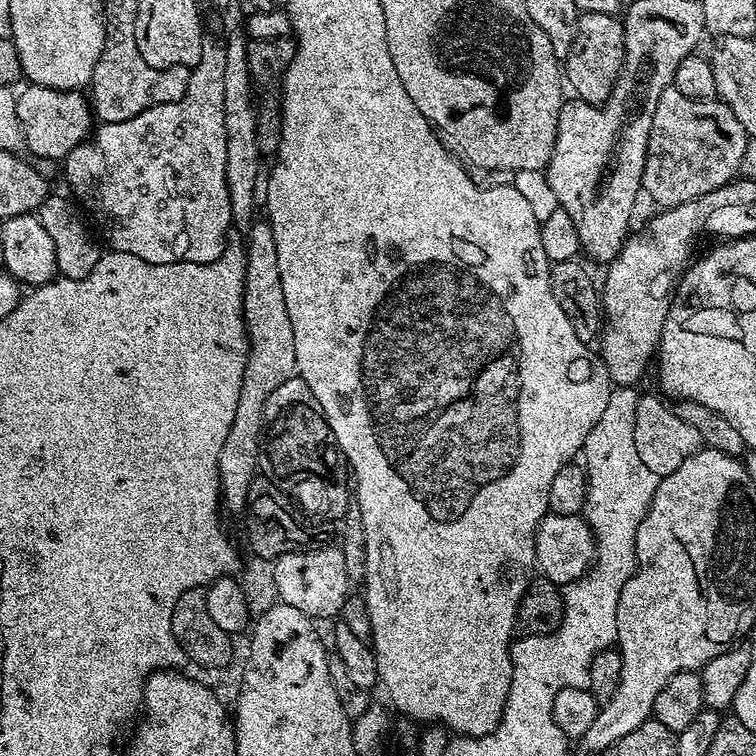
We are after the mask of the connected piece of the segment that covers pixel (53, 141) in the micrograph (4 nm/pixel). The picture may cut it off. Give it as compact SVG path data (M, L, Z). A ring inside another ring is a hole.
M29 83L26 87L28 88L19 89L16 109L18 110L20 125L24 131L24 143L27 151L32 151L33 154L31 153L31 155L33 157L41 156L44 160L63 161L64 157L70 154L70 150L74 150L74 146L81 140L89 139L90 133L93 131L94 109L89 97L80 90L64 92L61 88L47 88L44 85L33 83Z

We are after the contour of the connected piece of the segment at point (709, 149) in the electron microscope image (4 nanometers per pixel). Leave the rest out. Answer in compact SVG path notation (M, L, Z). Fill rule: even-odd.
M677 88L662 90L662 98L658 98L658 110L654 110L654 118L650 126L643 191L654 203L660 204L656 206L661 209L673 208L682 202L690 202L710 194L724 184L732 183L739 173L736 171L739 170L744 155L748 152L748 144L750 144L750 137L746 134L742 122L734 118L734 114L723 100L719 98L691 100Z

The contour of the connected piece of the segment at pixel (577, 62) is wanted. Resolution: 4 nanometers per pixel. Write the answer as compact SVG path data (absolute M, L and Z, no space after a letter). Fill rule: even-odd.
M583 14L574 34L574 46L566 61L566 84L588 104L603 106L614 90L624 61L624 22L619 15ZM572 87L572 88L571 88Z

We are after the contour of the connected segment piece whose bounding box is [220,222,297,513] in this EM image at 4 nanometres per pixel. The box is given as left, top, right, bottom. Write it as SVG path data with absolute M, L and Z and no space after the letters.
M267 222L253 223L246 233L244 253L244 329L248 331L248 365L242 374L242 390L238 394L238 410L234 410L234 422L220 455L220 495L225 509L243 513L248 502L248 488L258 476L258 461L262 456L264 415L270 394L282 386L282 382L297 375L296 355L294 354L294 329L290 326L290 314L286 310L286 298L282 295L282 278L278 274L278 246L274 246L274 230Z

